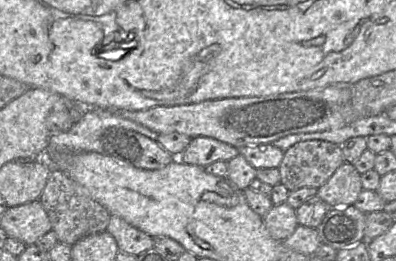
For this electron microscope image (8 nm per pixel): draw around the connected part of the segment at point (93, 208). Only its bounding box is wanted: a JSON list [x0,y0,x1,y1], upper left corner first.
[38,168,111,245]

